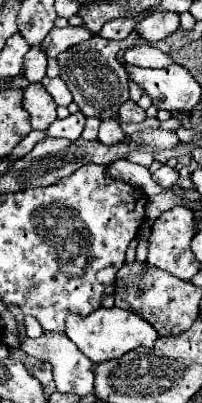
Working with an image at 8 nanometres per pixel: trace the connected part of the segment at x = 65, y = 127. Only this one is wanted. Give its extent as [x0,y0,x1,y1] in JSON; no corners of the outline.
[46,112,86,140]

